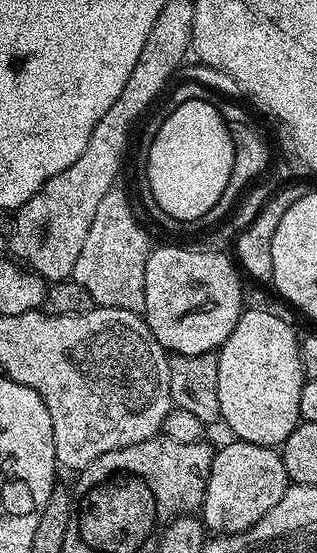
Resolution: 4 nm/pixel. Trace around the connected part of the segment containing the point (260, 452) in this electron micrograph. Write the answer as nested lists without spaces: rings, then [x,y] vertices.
[[[232,442],[214,454],[205,500],[199,508],[199,518],[205,524],[206,532],[214,536],[234,535],[251,529],[279,505],[283,493],[291,485],[280,454],[274,448]]]

